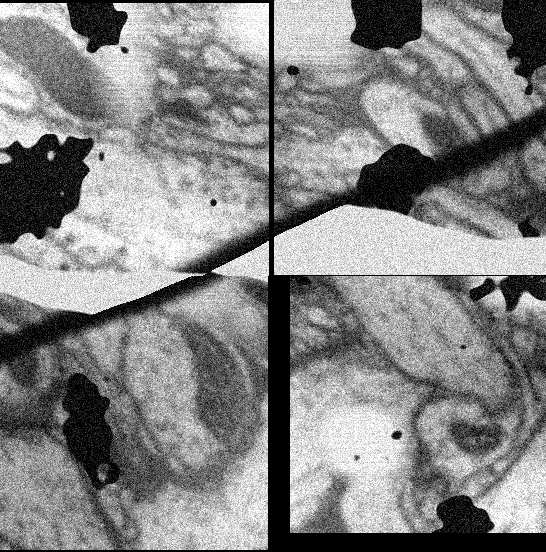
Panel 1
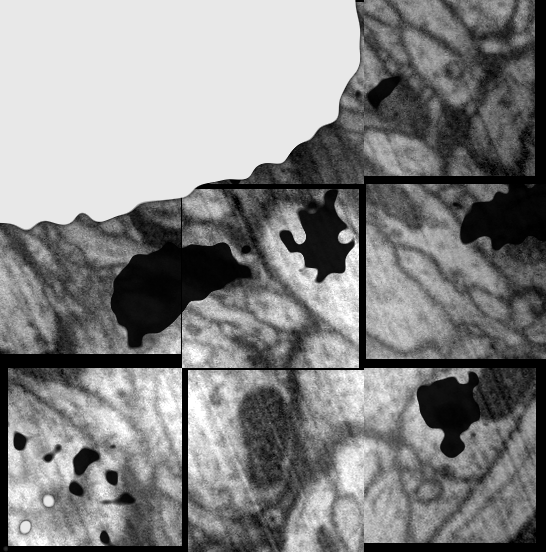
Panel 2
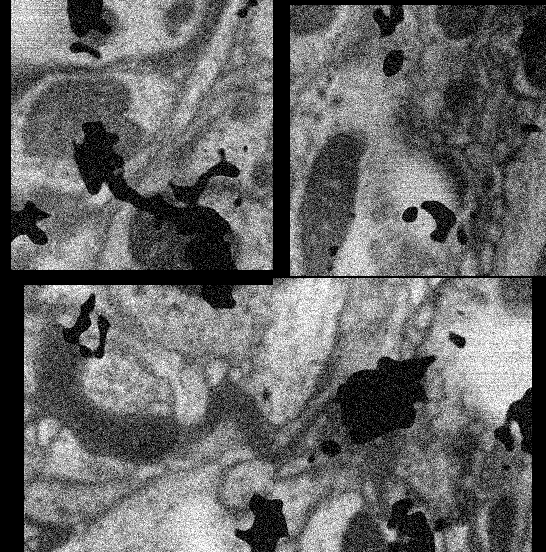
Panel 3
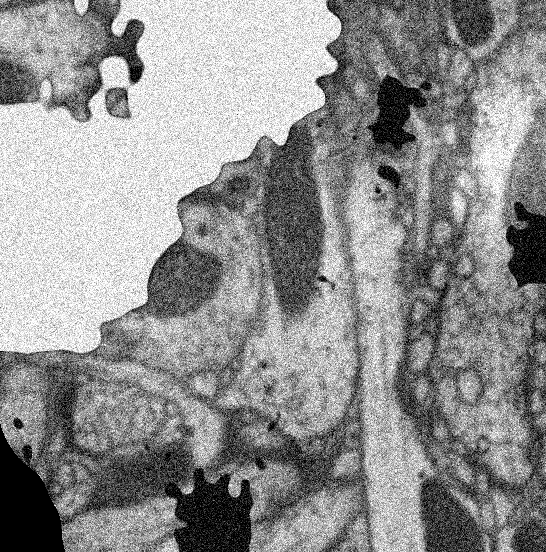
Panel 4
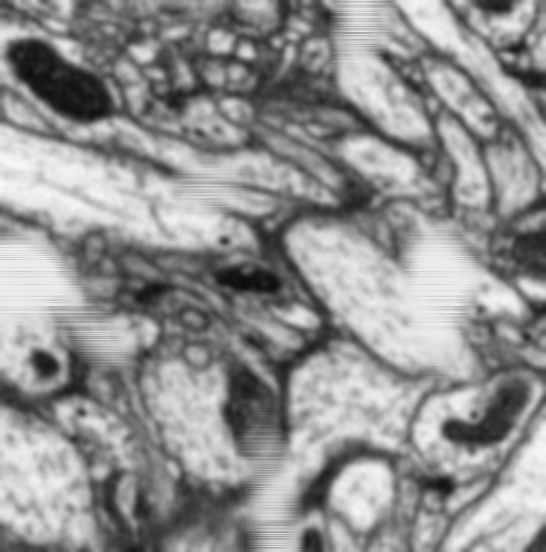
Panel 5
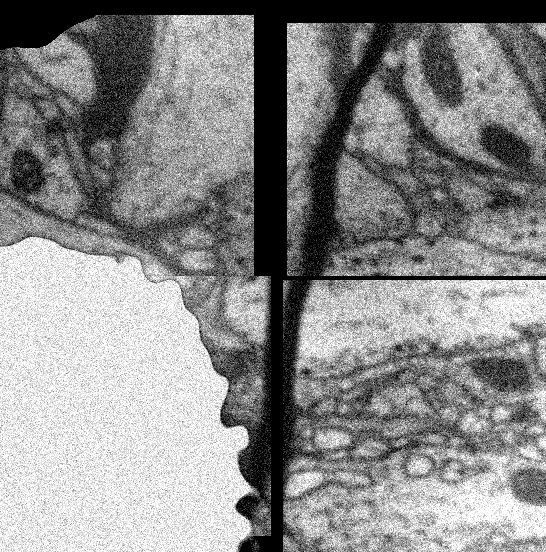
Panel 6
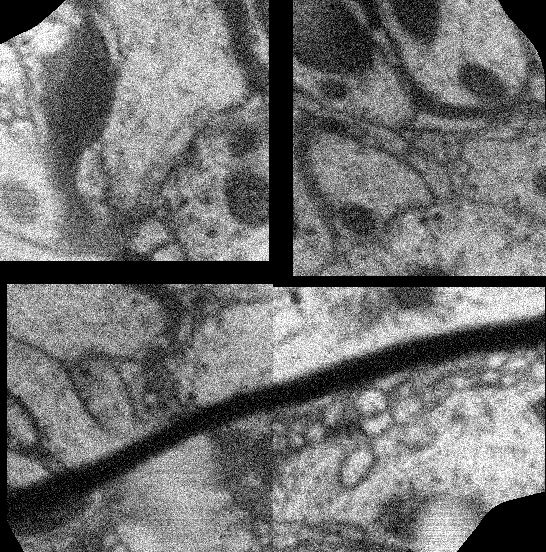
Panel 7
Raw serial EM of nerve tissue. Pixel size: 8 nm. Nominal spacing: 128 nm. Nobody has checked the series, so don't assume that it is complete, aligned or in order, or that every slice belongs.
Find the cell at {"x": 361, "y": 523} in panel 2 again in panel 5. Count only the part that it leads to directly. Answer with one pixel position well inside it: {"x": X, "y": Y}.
{"x": 349, "y": 548}

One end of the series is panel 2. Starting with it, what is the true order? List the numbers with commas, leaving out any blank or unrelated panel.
2, 5, 1, 6, 7, 3, 4

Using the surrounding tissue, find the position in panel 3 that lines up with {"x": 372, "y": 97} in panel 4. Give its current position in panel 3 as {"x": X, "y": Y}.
{"x": 429, "y": 129}

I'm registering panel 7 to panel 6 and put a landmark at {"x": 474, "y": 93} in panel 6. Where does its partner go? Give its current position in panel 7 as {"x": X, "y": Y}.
{"x": 458, "y": 48}

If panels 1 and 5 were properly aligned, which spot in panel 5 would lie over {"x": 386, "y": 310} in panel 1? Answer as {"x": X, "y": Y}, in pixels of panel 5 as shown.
{"x": 380, "y": 318}

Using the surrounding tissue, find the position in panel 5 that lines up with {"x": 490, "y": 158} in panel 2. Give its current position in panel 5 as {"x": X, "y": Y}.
{"x": 501, "y": 167}

